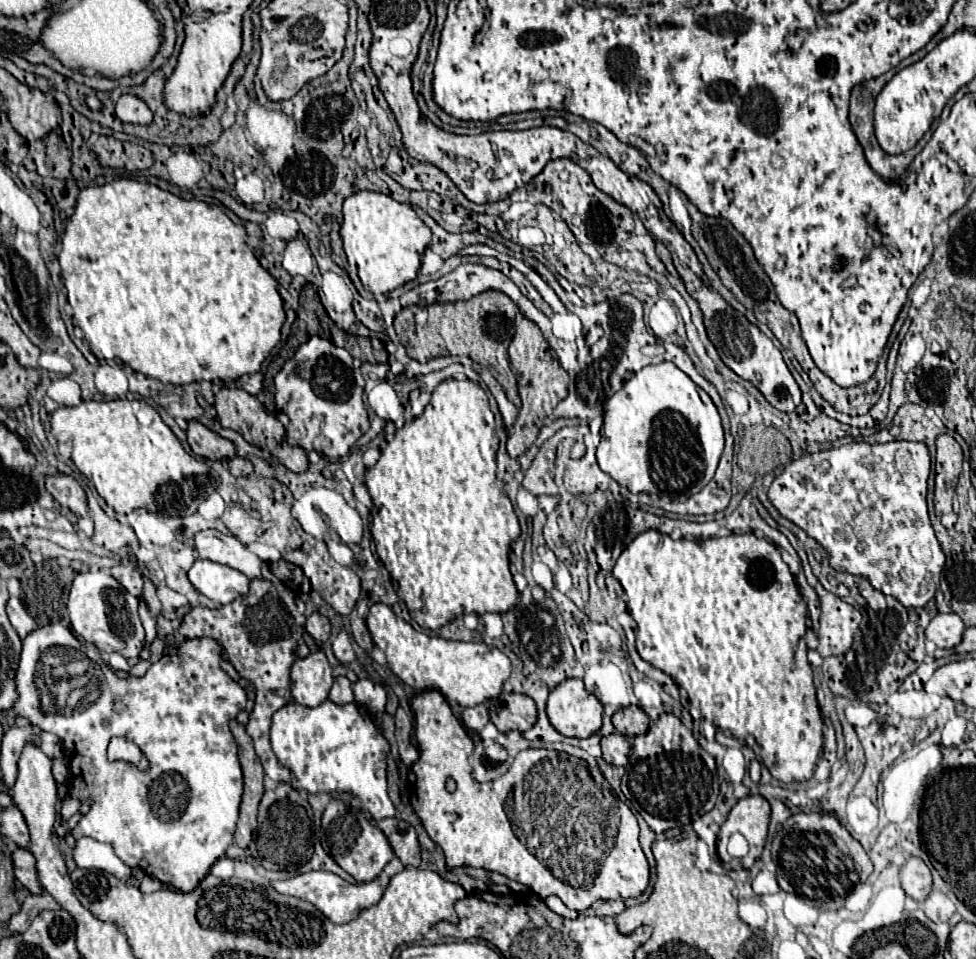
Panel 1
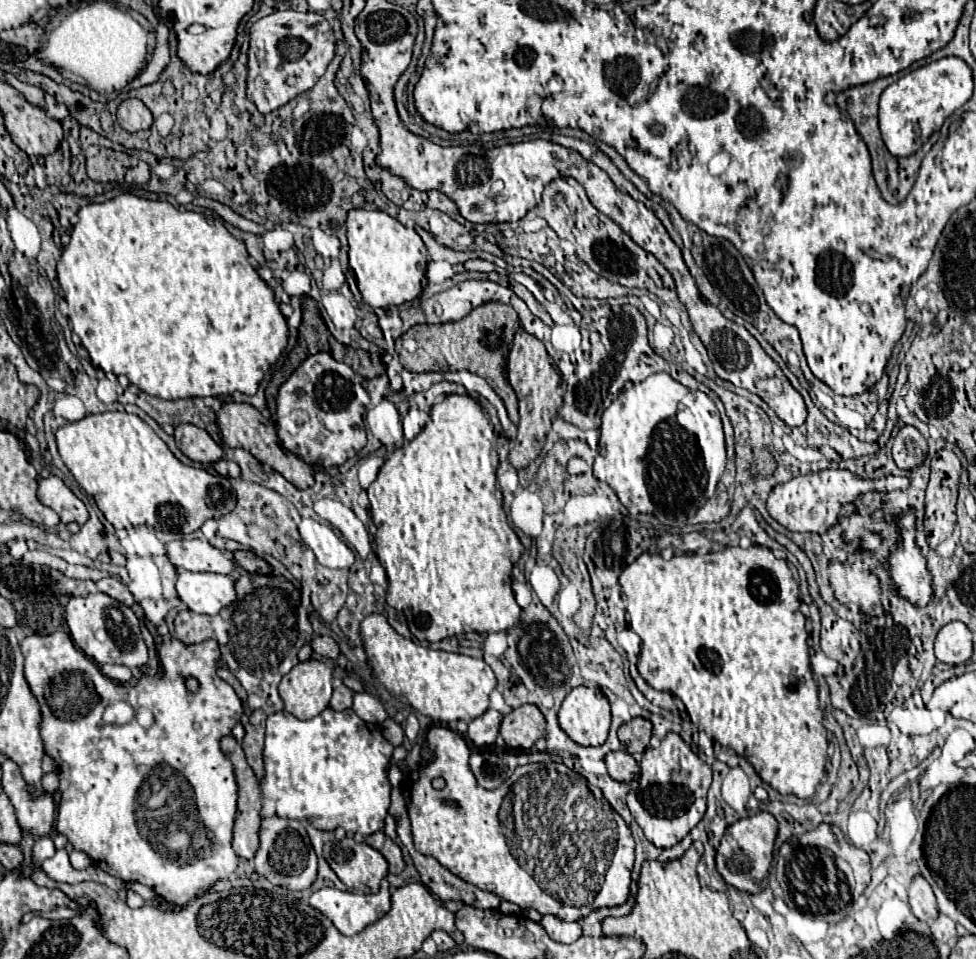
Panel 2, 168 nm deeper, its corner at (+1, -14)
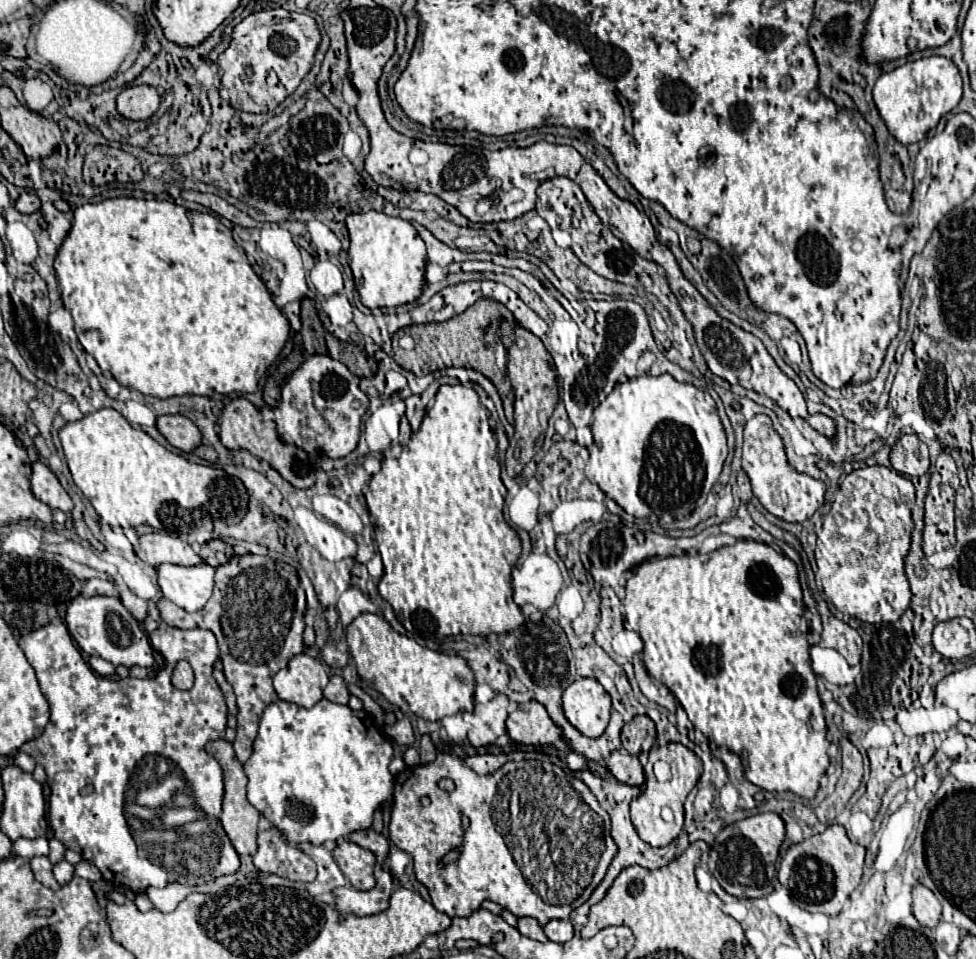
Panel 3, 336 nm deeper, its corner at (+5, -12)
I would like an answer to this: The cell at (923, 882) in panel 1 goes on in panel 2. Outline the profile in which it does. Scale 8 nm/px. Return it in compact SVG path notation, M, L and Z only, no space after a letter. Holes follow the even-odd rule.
M922 875L914 877L914 881L910 885L910 891L908 891L908 897L910 897L912 913L920 921L934 921L938 917L938 905L936 905L934 891Z

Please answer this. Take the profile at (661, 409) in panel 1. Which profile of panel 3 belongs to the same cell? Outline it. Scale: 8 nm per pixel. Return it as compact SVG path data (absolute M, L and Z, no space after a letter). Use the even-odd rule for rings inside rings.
M668 373L618 383L604 403L594 409L592 435L594 442L588 448L590 458L584 469L586 477L634 517L648 517L652 513L662 517L668 513L676 519L690 515L708 497L728 455L714 399L694 385L678 383Z

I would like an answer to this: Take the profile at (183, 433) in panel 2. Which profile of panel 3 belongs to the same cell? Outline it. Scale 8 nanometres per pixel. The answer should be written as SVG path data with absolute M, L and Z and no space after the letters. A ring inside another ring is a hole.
M162 415L158 417L158 431L166 437L166 441L182 451L194 451L202 445L200 429L184 415Z

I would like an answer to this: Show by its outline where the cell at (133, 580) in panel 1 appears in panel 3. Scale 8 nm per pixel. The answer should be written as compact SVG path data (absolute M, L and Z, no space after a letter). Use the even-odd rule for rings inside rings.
M90 579L86 581L84 589L82 589L84 597L94 597L94 595L108 595L108 597L118 597L118 589L112 581L106 579Z

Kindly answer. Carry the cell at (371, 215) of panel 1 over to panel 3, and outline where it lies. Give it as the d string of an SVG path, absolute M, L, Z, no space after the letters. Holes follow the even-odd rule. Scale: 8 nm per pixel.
M378 211L352 213L346 217L346 227L350 233L350 269L362 305L376 309L416 301L422 293L426 265L424 241L418 237L416 229L400 217L390 217Z

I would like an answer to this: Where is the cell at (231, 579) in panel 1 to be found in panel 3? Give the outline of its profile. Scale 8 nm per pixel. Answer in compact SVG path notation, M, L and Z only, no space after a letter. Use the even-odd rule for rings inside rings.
M164 563L158 567L158 585L162 595L178 607L198 611L212 597L214 573L216 569L206 563L194 567Z

